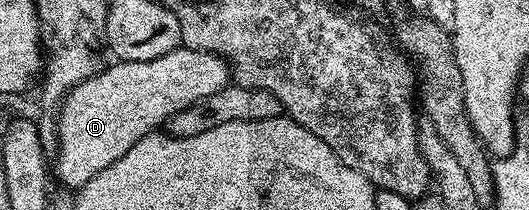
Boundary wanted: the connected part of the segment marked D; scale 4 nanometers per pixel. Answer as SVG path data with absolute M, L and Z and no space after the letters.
M180 48L165 56L157 56L157 60L141 60L140 62L121 62L118 60L104 65L99 74L93 75L68 90L61 100L57 115L57 149L54 151L55 174L67 186L78 188L89 184L101 168L109 168L113 160L121 160L137 140L146 134L158 131L181 108L189 108L197 100L205 100L222 86L228 85L229 67L217 54L207 54L204 50Z

